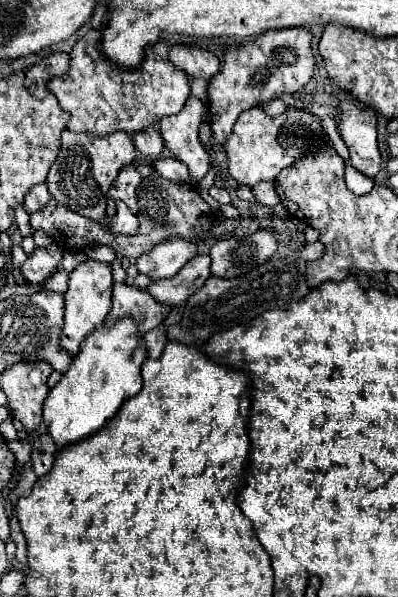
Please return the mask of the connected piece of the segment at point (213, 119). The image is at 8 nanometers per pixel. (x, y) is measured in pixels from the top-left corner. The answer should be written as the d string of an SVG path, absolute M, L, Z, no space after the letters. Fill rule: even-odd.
M285 28L265 32L251 42L231 46L223 56L223 66L213 80L209 80L209 126L213 138L223 146L233 130L237 116L243 110L271 102L281 94L299 92L313 76L315 58L311 52L311 34L307 28Z

